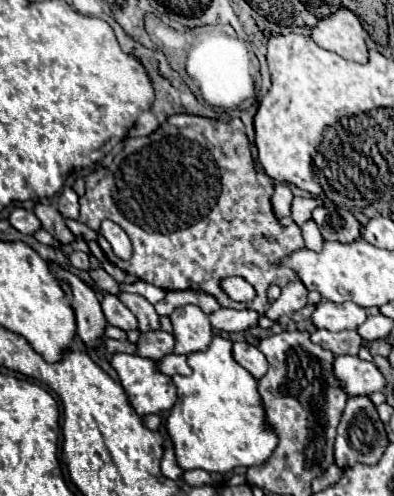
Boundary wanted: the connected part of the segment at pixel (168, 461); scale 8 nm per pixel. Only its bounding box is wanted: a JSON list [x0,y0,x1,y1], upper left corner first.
[160,443,184,479]

